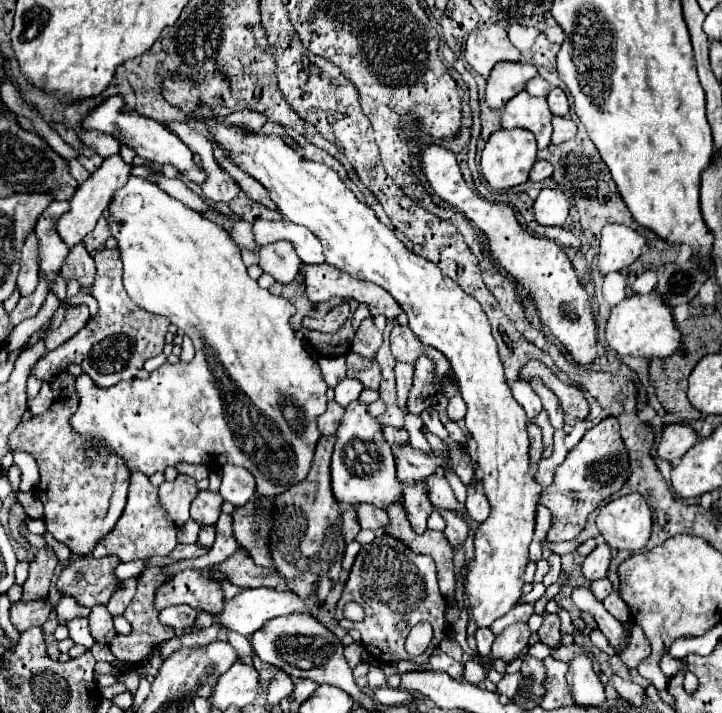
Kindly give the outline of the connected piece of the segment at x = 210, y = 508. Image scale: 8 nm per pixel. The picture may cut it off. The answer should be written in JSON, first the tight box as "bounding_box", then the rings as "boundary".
{"bounding_box":[190,491,222,527],"boundary":[[[200,491],[198,497],[192,501],[190,515],[196,523],[200,523],[200,527],[214,527],[220,515],[220,507],[222,507],[222,499],[218,493]]]}

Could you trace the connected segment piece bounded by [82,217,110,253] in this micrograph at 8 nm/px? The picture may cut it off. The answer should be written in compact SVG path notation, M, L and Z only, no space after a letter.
M100 217L98 219L98 223L96 223L96 227L84 237L84 247L88 249L88 253L94 253L94 251L98 251L104 243L106 243L106 239L108 239L110 235L108 235L108 225L104 223L104 217Z

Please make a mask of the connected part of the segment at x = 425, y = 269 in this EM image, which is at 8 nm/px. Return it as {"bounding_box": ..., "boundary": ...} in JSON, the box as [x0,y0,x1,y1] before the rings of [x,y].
{"bounding_box":[164,77,542,628],"boundary":[[[178,77],[164,79],[164,97],[170,105],[180,107],[188,113],[194,113],[206,125],[206,129],[210,133],[210,141],[214,141],[222,149],[226,149],[232,155],[232,163],[236,163],[242,171],[246,171],[248,175],[258,179],[268,189],[272,201],[278,205],[278,211],[288,221],[308,227],[322,241],[324,257],[326,257],[328,265],[334,265],[336,269],[348,273],[354,279],[370,281],[370,283],[376,283],[382,289],[386,289],[396,299],[396,303],[402,307],[402,311],[408,315],[408,325],[414,331],[414,335],[424,345],[438,349],[450,361],[452,373],[460,385],[460,395],[468,407],[466,417],[464,417],[466,431],[478,445],[476,461],[482,469],[484,493],[492,507],[490,517],[484,523],[480,523],[480,527],[476,531],[474,559],[472,559],[472,563],[468,563],[468,575],[464,579],[464,589],[466,589],[468,603],[470,603],[470,617],[476,622],[477,628],[490,626],[488,624],[493,622],[493,617],[504,615],[510,609],[510,605],[514,605],[520,597],[520,589],[524,585],[522,575],[528,565],[528,545],[534,535],[536,505],[540,501],[542,489],[532,479],[532,467],[530,467],[530,459],[528,459],[530,441],[526,435],[526,413],[524,413],[522,405],[510,393],[510,387],[506,385],[502,361],[496,351],[496,341],[492,337],[488,317],[484,315],[480,303],[472,295],[468,295],[464,289],[460,289],[452,279],[448,279],[448,275],[442,275],[442,271],[438,269],[436,263],[408,251],[406,245],[394,235],[394,231],[390,231],[386,225],[382,225],[376,219],[374,211],[366,203],[358,201],[356,195],[342,183],[338,173],[332,171],[330,167],[326,167],[322,163],[300,159],[300,155],[292,147],[288,147],[282,141],[282,137],[278,137],[278,135],[256,135],[256,133],[246,135],[238,127],[214,121],[210,117],[210,111],[198,107],[198,103],[196,103],[198,91],[192,81],[178,79]]]}

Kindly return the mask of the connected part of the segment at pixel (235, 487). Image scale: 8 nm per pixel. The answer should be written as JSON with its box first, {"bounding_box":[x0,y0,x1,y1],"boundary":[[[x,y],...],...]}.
{"bounding_box":[220,465,256,507],"boundary":[[[236,465],[222,467],[220,495],[224,501],[232,503],[234,507],[242,507],[254,495],[254,491],[256,491],[256,483],[250,471]]]}

